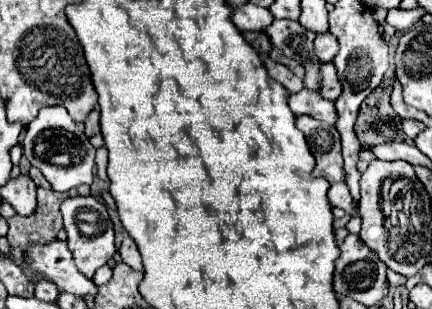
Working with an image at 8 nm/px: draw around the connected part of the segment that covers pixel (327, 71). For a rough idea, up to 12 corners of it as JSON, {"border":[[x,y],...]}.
{"border":[[332,63],[322,65],[320,95],[334,101],[342,93],[342,83]]}

